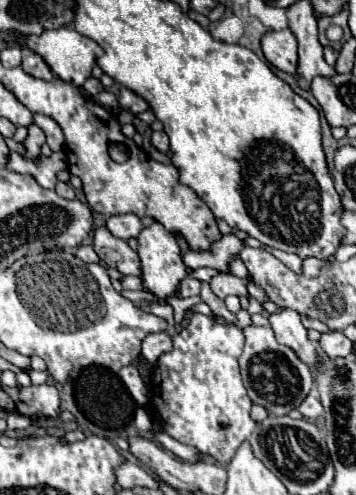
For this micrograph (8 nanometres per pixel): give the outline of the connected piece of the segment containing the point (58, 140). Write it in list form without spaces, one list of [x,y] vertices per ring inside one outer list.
[[[35,114],[35,124],[45,132],[49,148],[53,152],[61,152],[65,146],[65,136],[63,136],[63,130],[59,128],[59,124],[55,124],[55,120],[51,120],[49,116],[43,116],[43,114]]]

